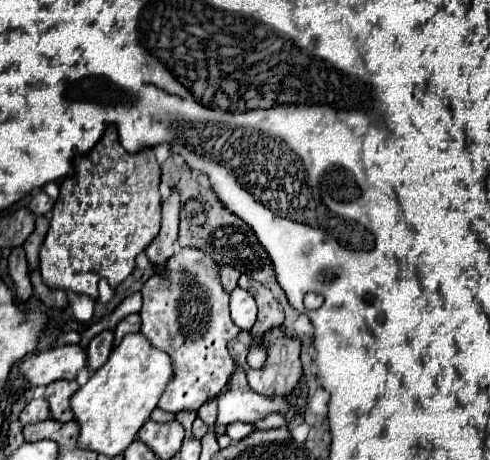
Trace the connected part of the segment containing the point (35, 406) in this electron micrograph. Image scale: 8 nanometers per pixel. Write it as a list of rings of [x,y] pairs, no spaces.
[[[35,397],[31,403],[25,405],[25,409],[19,415],[21,425],[31,425],[31,423],[39,423],[49,419],[49,403],[45,401],[45,397]]]

